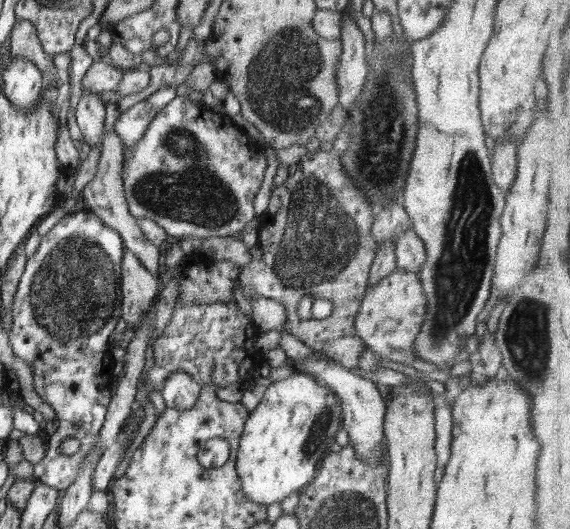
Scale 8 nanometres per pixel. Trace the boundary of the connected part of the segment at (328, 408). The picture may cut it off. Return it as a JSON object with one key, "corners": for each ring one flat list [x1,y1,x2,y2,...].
{"corners":[[296,367,291,376,273,381,266,389,259,404,250,412,240,436,235,469,241,479,241,487,247,499,265,506,282,502,293,492,313,481,321,459,330,455,329,447,335,441,335,435,342,428,343,409,339,397,333,389,321,381,300,372]]}

